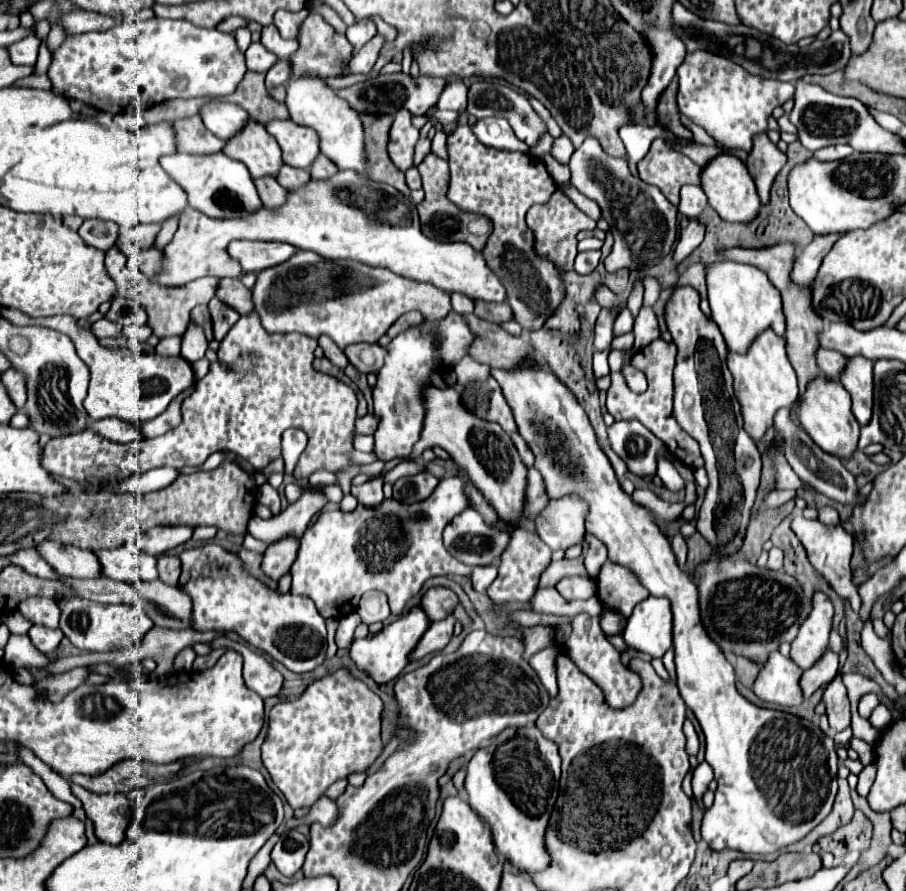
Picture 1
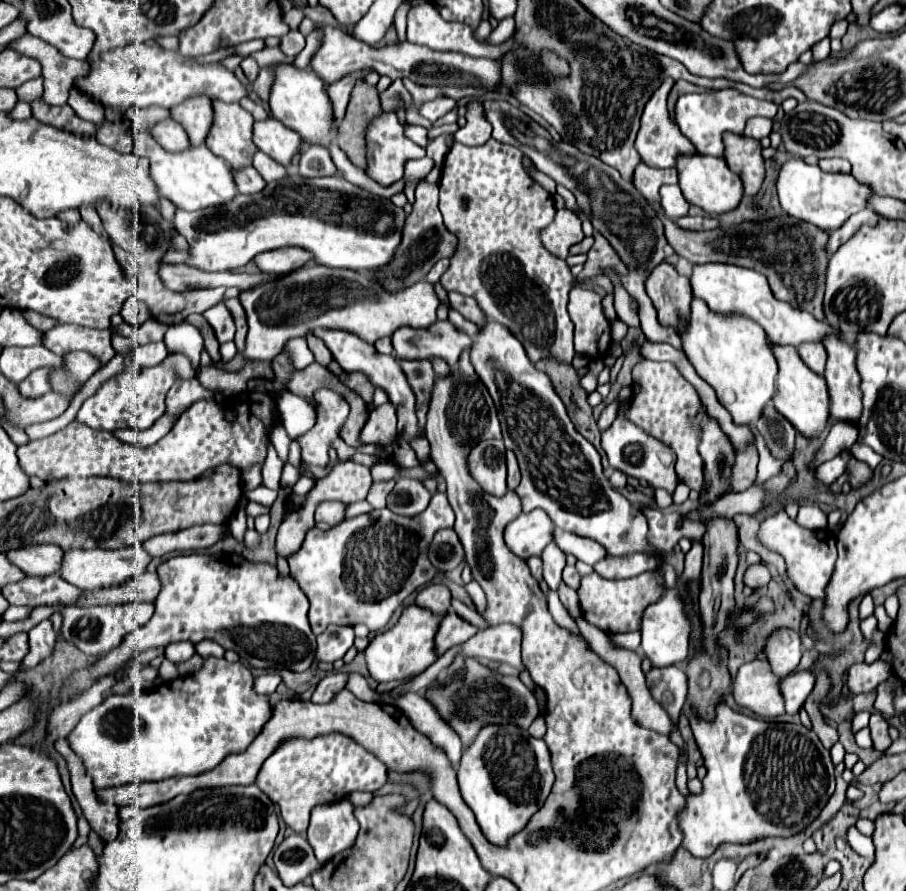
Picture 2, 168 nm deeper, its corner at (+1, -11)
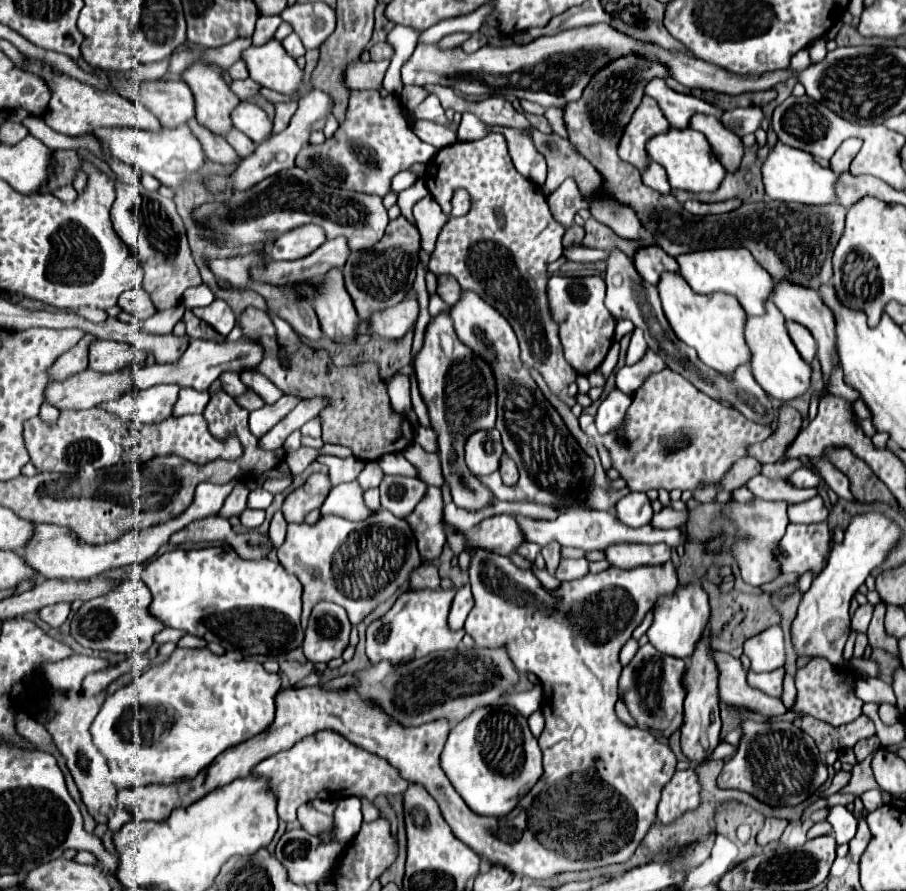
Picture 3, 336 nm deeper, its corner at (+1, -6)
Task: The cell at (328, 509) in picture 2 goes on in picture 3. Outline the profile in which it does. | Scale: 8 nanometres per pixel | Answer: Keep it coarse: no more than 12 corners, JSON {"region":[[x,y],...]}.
{"region":[[357,480],[335,486],[321,514],[365,520],[371,510],[363,502]]}

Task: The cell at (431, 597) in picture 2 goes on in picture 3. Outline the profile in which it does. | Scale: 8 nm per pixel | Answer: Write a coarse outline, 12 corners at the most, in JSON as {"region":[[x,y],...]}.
{"region":[[423,564],[411,574],[411,590],[441,588],[433,564]]}

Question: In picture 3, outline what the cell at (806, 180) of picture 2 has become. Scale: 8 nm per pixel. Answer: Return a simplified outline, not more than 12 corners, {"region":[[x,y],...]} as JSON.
{"region":[[777,142],[763,170],[773,200],[827,206],[839,176]]}

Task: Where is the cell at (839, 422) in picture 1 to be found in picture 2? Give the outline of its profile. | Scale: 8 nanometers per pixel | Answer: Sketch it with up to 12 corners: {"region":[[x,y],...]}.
{"region":[[771,343],[779,365],[773,405],[815,437],[829,417],[829,391],[791,345]]}

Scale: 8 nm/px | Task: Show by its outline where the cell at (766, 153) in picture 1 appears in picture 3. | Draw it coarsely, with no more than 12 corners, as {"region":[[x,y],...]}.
{"region":[[695,114],[703,132],[727,172],[741,166],[745,146],[715,116]]}

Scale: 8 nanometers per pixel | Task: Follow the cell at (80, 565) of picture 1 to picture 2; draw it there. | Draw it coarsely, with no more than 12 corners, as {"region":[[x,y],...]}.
{"region":[[27,545],[5,553],[25,575],[55,575],[63,551]]}

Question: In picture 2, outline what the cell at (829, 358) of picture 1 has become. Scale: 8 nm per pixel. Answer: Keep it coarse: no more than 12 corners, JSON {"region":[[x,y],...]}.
{"region":[[801,343],[797,347],[803,363],[823,375],[825,347],[821,343]]}

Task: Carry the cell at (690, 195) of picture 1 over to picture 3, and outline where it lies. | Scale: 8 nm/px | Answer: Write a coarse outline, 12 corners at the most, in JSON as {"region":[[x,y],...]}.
{"region":[[655,162],[643,172],[643,184],[663,196],[671,194],[667,172]]}

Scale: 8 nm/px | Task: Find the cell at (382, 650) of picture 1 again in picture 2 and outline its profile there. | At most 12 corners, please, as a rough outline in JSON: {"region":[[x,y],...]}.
{"region":[[405,607],[365,649],[371,677],[405,681],[437,659],[443,617]]}

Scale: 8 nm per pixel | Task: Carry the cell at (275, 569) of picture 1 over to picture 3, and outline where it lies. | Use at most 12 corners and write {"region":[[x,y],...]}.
{"region":[[311,474],[283,502],[285,520],[303,524],[331,492],[329,474]]}

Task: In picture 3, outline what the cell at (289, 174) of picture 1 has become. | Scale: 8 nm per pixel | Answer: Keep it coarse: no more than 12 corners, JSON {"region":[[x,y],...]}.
{"region":[[239,130],[227,134],[227,142],[241,158],[255,152],[255,142]]}

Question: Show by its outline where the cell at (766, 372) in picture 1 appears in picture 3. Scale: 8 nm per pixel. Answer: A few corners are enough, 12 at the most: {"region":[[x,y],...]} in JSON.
{"region":[[665,272],[657,290],[673,332],[731,380],[751,364],[747,314],[733,296],[695,294]]}

